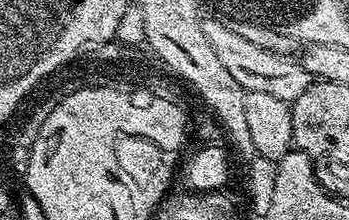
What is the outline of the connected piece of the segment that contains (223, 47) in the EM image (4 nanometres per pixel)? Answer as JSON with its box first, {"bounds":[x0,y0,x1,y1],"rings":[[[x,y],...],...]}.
{"bounds":[202,17,312,103],"rings":[[[218,17],[203,18],[202,28],[208,37],[208,45],[216,49],[216,57],[220,57],[224,69],[228,69],[228,73],[232,73],[232,77],[240,81],[245,91],[272,93],[272,97],[280,97],[280,101],[290,103],[310,87],[312,76],[297,58],[281,54],[269,46],[252,45],[252,41],[234,33],[233,29]]]}

